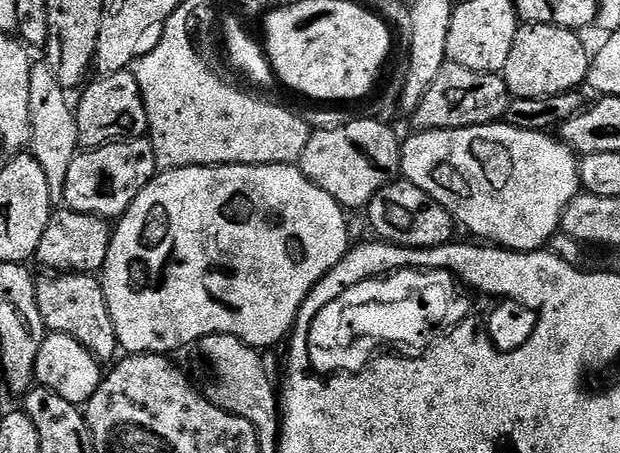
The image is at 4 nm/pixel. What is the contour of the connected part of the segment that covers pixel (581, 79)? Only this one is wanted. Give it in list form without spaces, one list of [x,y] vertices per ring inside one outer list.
[[[524,23],[517,26],[510,58],[502,72],[509,96],[517,99],[545,99],[583,88],[588,77],[590,51],[584,48],[580,37],[569,27],[558,25]]]

